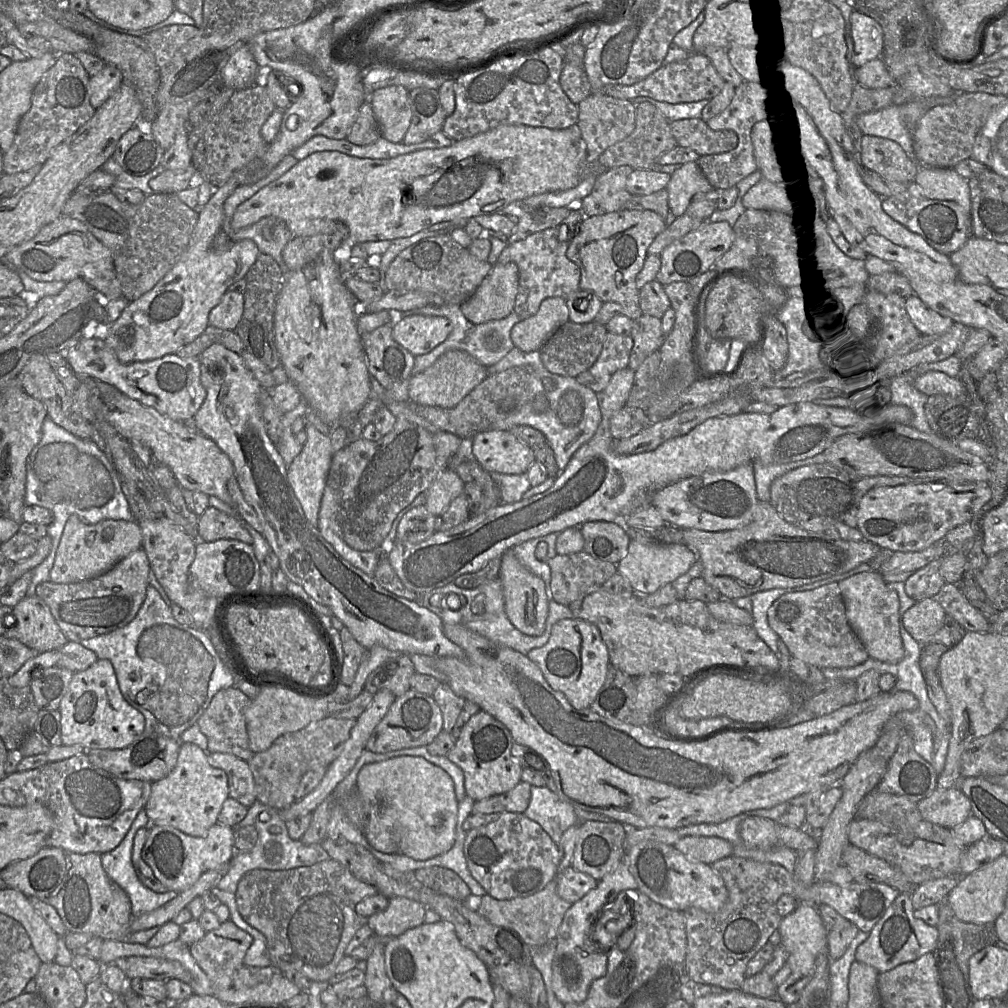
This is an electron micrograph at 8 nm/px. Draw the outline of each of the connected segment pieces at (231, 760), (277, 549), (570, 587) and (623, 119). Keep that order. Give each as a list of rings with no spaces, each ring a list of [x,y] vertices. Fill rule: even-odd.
[[[208,753],[209,763],[225,771],[228,778],[229,796],[250,808],[256,799],[253,774],[248,763],[229,753]]]
[[[213,344],[200,354],[199,361],[201,363],[200,380],[207,394],[194,416],[196,426],[199,432],[213,440],[232,461],[235,477],[244,498],[257,512],[264,527],[263,536],[277,555],[280,569],[287,579],[302,586],[317,602],[330,607],[355,639],[367,649],[379,645],[394,652],[409,655],[421,654],[464,659],[463,649],[445,636],[444,622],[438,615],[425,608],[417,600],[408,600],[395,595],[382,587],[374,577],[353,566],[324,539],[318,527],[307,520],[288,481],[287,465],[266,432],[260,404],[262,386],[246,367],[243,358],[221,344]]]
[[[585,550],[557,554],[549,560],[551,582],[550,598],[570,605],[602,585],[618,572],[617,564],[594,558]]]
[[[592,92],[577,108],[576,125],[586,146],[589,165],[596,164],[606,149],[628,137],[635,128],[635,104],[631,100],[614,98],[603,92]]]

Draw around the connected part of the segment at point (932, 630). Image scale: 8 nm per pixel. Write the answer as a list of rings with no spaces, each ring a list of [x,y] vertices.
[[[934,598],[918,601],[903,615],[905,629],[921,645],[928,644],[938,630],[944,626],[945,609]]]

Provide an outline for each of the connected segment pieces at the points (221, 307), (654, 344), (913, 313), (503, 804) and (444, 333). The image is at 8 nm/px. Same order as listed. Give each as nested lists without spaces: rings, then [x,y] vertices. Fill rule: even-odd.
[[[226,291],[220,302],[210,311],[208,324],[235,331],[244,311],[244,294]]]
[[[643,314],[634,320],[632,333],[634,346],[630,354],[629,368],[636,372],[644,360],[659,351],[666,338],[661,319]]]
[[[916,295],[905,299],[906,312],[922,335],[935,335],[946,331],[954,321],[935,312]]]
[[[520,781],[505,793],[475,801],[471,814],[524,813],[530,802],[531,786],[527,782]]]
[[[397,314],[392,324],[392,337],[413,356],[418,356],[444,342],[452,329],[451,321],[443,316]]]

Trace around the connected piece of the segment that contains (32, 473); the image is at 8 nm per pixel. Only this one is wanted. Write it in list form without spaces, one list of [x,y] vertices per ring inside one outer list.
[[[46,416],[42,424],[42,437],[40,442],[31,451],[26,466],[26,492],[25,505],[41,506],[53,513],[53,522],[47,526],[47,535],[51,538],[51,549],[44,561],[32,570],[32,580],[26,596],[36,595],[38,584],[50,581],[50,571],[55,561],[58,546],[66,522],[71,515],[76,515],[85,524],[96,524],[105,519],[136,521],[129,503],[122,492],[118,473],[105,453],[92,439],[81,439],[58,426],[51,418]]]

